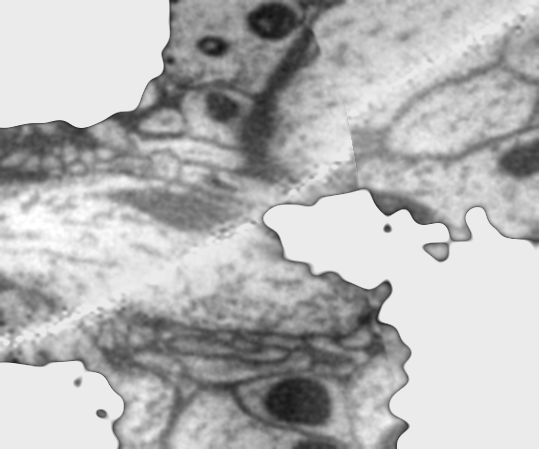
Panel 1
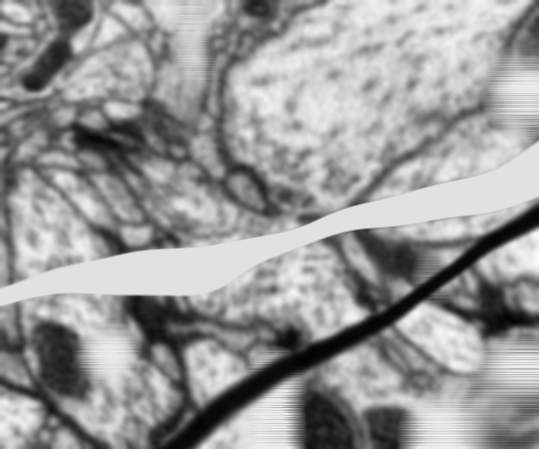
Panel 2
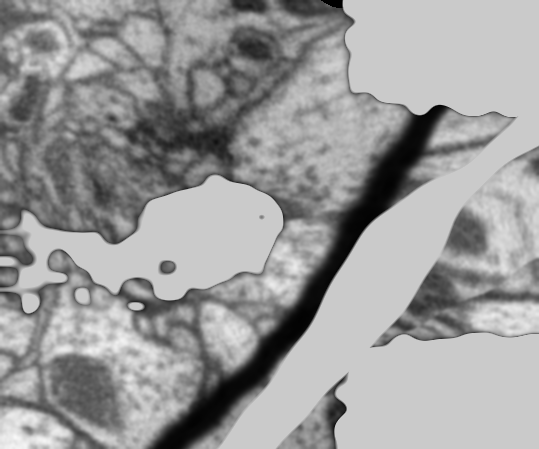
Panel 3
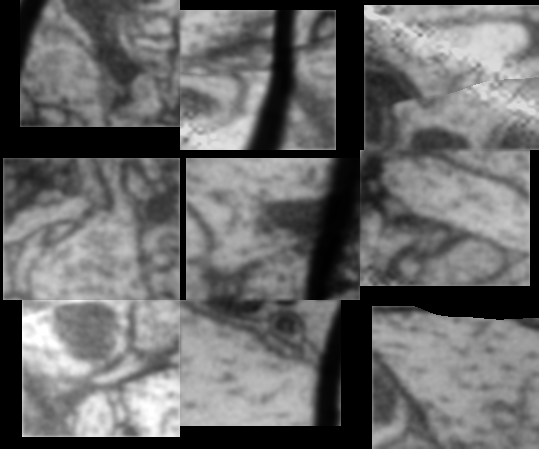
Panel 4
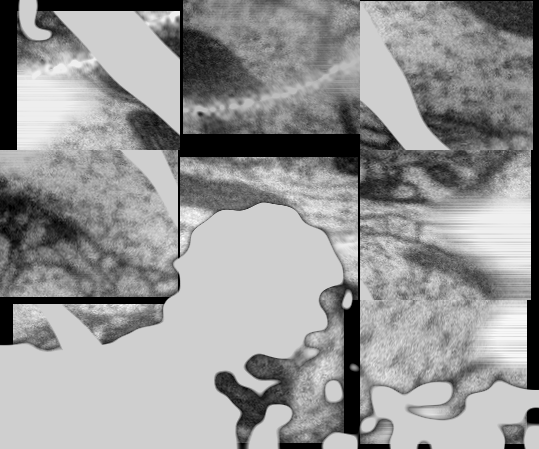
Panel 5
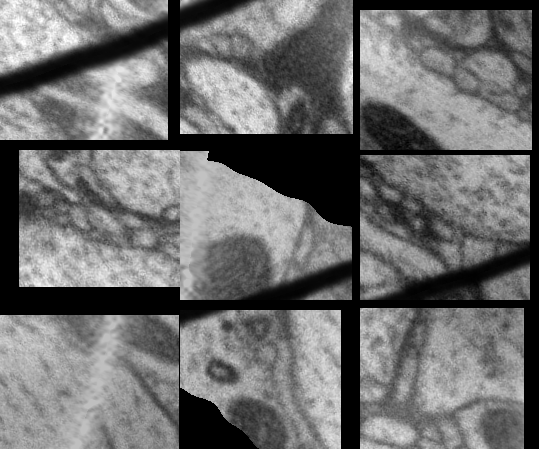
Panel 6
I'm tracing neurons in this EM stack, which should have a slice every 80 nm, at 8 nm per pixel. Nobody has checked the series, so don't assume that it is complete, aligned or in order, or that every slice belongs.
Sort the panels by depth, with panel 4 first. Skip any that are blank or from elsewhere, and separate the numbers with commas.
4, 2, 3, 6, 5, 1

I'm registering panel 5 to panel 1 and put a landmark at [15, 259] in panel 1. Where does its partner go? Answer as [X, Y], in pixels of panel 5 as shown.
[28, 184]

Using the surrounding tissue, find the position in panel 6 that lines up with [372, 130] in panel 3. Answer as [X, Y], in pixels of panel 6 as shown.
[25, 357]

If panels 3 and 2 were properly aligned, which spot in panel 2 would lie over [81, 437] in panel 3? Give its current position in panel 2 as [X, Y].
[54, 425]

